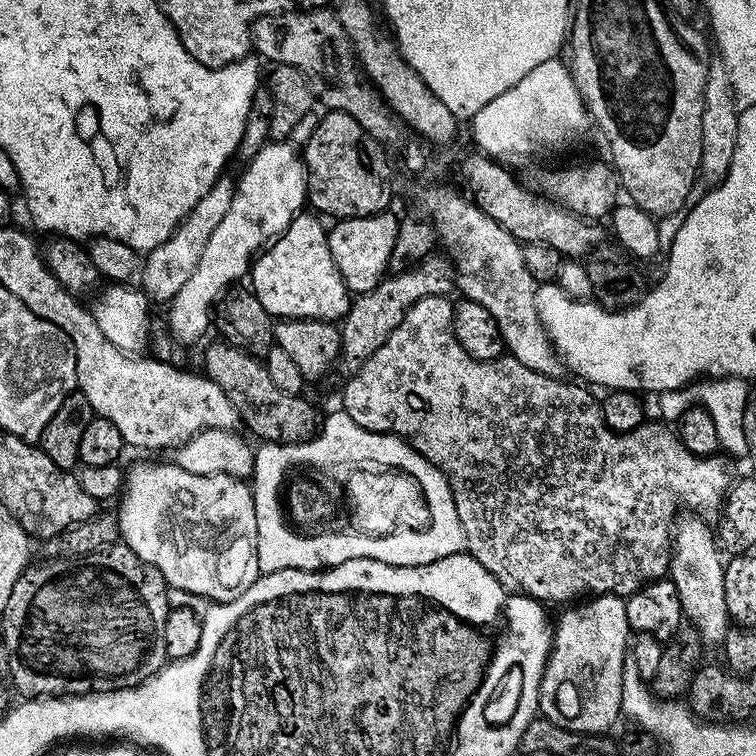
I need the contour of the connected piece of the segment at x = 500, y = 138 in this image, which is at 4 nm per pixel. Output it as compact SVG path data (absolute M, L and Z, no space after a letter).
M557 58L534 66L522 82L510 86L506 94L498 94L494 102L486 102L478 114L471 117L472 140L483 155L493 160L528 160L547 152L564 152L572 148L588 132L590 117L571 67Z

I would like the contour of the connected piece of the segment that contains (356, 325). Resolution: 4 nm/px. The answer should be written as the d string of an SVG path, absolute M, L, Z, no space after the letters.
M433 254L428 256L424 260L413 263L409 271L385 275L384 279L381 280L380 284L378 286L374 286L374 290L366 290L365 292L359 293L359 295L357 295L355 299L353 299L351 303L349 303L348 313L346 313L342 323L339 325L340 337L342 338L342 346L340 347L338 372L340 368L340 372L342 374L341 377L347 378L353 376L354 374L358 374L358 370L363 366L363 364L365 364L365 362L368 359L370 359L370 357L372 357L373 354L375 354L382 346L386 346L386 338L390 338L390 334L394 334L394 330L398 330L398 326L402 322L402 318L404 317L404 315L406 315L406 313L408 313L408 311L411 310L412 307L414 307L414 305L416 305L418 302L422 302L422 298L430 298L431 296L448 296L449 293L453 291L453 288L454 288L454 269L452 267L451 260L448 259L447 255Z

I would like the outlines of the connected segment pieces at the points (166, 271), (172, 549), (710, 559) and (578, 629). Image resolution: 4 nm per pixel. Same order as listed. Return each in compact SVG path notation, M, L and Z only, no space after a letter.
M228 174L221 176L215 186L202 198L202 202L194 206L194 210L182 221L172 236L166 238L162 246L154 246L154 250L150 250L144 256L142 282L139 287L149 301L171 302L178 294L178 290L182 290L182 285L190 278L190 274L194 274L198 266L198 258L202 258L202 250L206 250L206 242L210 242L214 230L221 224L222 218L226 218L226 210L230 210L230 202L234 202L236 180L230 176Z
M174 462L168 464L136 464L132 469L127 469L126 479L119 493L120 512L115 513L116 524L120 527L120 540L127 544L128 549L140 559L143 564L154 566L162 574L165 585L168 588L188 591L192 595L203 597L208 602L223 602L238 598L238 594L246 594L250 586L260 577L261 570L258 566L258 554L256 553L256 511L254 510L254 498L251 487L245 481L235 480L226 474L190 474L190 470L182 470Z
M684 514L675 521L672 533L672 558L670 579L678 590L680 610L697 636L705 645L723 645L730 627L726 610L726 590L722 590L725 561L716 544L713 529L707 528L705 521L695 514Z
M592 596L587 602L580 602L575 606L565 607L563 611L561 611L565 612L561 614L560 621L555 621L552 650L548 654L548 665L544 668L544 677L540 683L540 707L538 709L539 715L543 717L543 719L554 722L554 726L562 726L566 730L574 730L575 732L604 734L609 731L607 728L610 727L616 719L621 719L622 674L624 673L624 661L630 652L630 629L628 627L624 602L625 597L623 596Z

